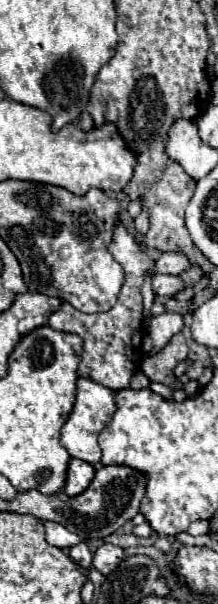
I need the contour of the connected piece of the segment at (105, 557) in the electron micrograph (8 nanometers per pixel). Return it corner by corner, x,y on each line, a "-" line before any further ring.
103,544
101,548
97,548
97,552
93,556
93,566
101,574
109,574
119,566
121,560
123,560
123,548
113,546
113,544

